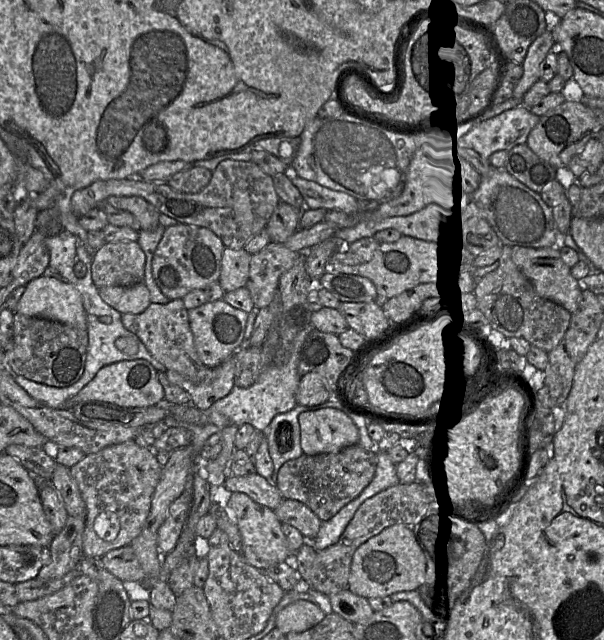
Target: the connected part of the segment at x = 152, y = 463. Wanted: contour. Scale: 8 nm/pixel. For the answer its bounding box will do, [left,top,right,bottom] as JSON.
[70,440,162,559]

